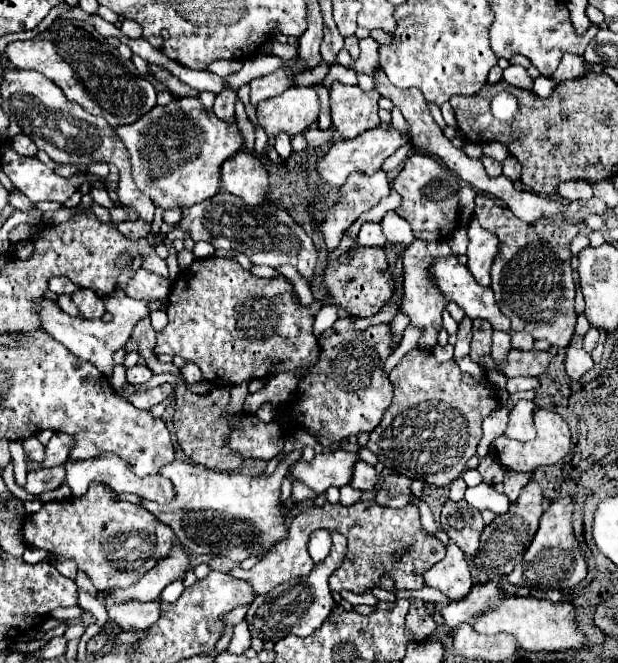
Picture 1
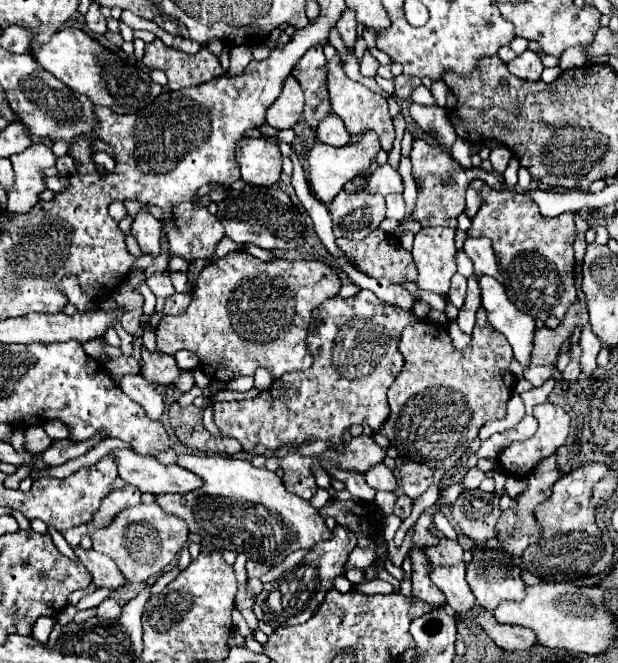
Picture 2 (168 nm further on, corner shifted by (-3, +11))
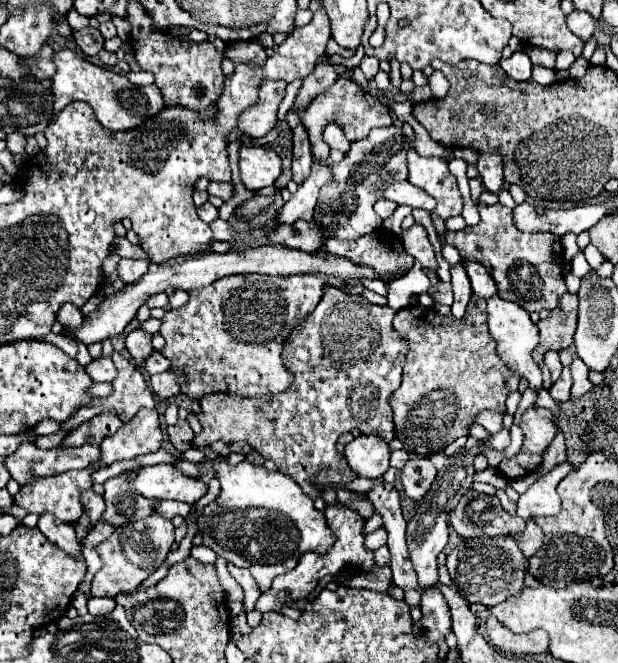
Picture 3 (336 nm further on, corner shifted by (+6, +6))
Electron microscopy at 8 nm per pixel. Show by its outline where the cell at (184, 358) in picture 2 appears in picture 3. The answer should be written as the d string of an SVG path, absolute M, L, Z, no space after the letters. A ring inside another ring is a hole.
M153 351L153 355L145 361L145 371L149 375L155 375L155 373L163 373L171 367L171 361L167 357L163 357L159 351Z

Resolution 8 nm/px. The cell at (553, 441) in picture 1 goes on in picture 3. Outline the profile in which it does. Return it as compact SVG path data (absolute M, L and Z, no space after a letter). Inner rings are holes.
M533 407L523 413L519 427L523 429L523 435L525 435L521 451L511 459L501 461L497 467L511 481L525 477L541 463L543 451L549 447L549 443L557 433L555 423L549 417L541 417Z

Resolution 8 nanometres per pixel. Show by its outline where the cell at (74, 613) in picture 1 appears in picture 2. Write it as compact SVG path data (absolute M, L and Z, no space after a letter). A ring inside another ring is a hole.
M80 546L74 548L74 552L80 558L80 562L92 572L92 576L94 576L92 582L96 582L98 588L106 586L112 590L120 590L122 586L126 586L118 568L114 566L114 562L108 556L100 554L96 550L82 550Z

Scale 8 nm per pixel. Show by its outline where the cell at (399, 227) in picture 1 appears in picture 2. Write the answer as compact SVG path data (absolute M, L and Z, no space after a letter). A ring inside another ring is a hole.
M392 194L386 198L386 216L388 218L396 218L396 220L404 220L404 200L400 194Z

